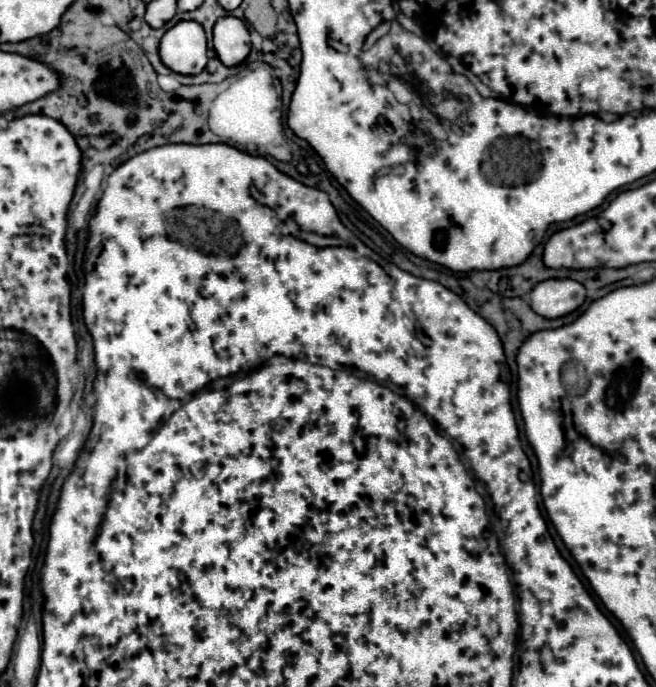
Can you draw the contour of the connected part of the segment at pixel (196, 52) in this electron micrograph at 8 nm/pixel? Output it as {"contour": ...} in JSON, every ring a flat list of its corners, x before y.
{"contour":[[179,21,161,39,159,55,165,67,181,75,197,75,207,65,207,39,197,21]]}

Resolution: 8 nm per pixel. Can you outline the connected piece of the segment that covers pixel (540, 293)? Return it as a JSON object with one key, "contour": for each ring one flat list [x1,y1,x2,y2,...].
{"contour":[[547,279,529,293,529,299,541,317,557,319,583,305,585,287,573,279]]}

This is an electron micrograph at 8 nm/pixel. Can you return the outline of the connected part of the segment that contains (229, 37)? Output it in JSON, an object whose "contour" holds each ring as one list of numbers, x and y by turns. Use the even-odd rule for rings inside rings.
{"contour":[[221,17,213,27,213,47,223,65,239,65,251,51,251,37,237,17]]}

